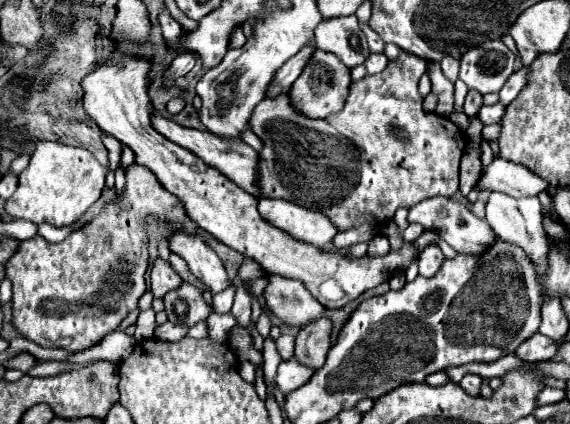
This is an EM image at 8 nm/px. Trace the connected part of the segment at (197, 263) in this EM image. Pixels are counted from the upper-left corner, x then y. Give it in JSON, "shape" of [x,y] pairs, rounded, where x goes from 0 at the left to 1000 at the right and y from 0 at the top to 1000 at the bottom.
{"shape":[[[312,540],[298,587],[323,606],[333,639],[368,682],[372,696],[396,686],[407,667],[400,658],[400,644],[393,634],[393,620],[386,606],[354,568],[351,554],[330,550],[326,540]]]}

